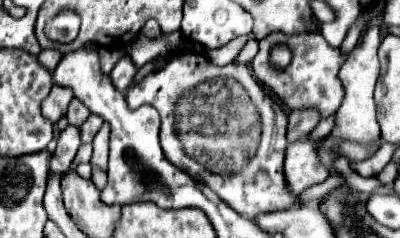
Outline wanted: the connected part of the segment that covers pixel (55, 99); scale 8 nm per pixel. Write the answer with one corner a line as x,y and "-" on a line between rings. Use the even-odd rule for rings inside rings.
54,84
52,90
50,90
50,94
46,96
46,100
42,102
42,114
44,114
50,122
56,124
56,122
66,114
66,108
68,108
68,104
70,104
72,98
74,98
72,90

